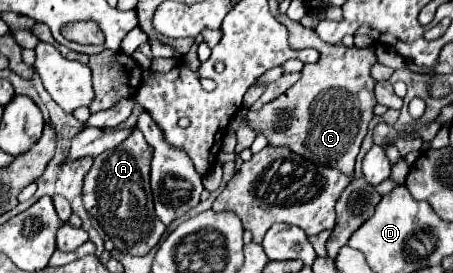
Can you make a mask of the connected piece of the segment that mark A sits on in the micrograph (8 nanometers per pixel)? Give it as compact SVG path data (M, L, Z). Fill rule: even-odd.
M134 129L124 143L112 151L98 155L88 177L84 179L82 199L86 211L98 219L100 227L112 239L114 247L128 255L148 253L166 231L164 223L154 213L150 191L150 159L152 151L148 149L144 135L140 129Z

